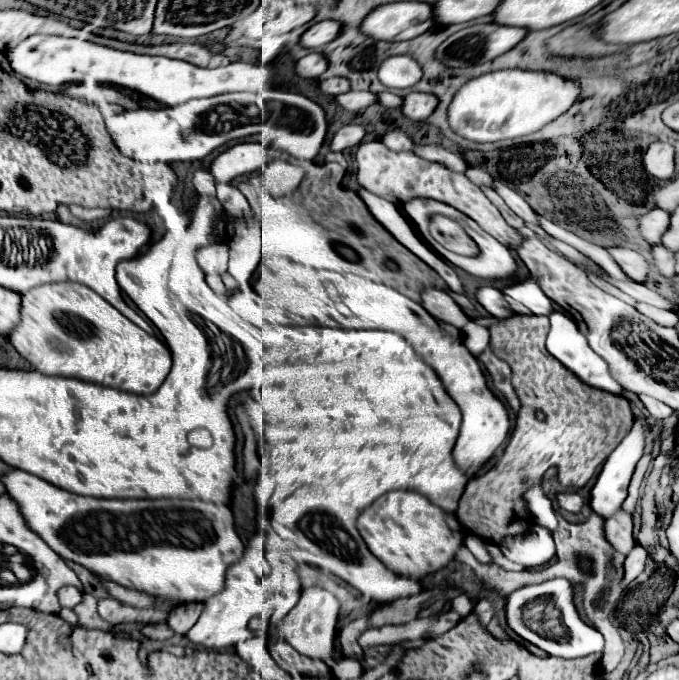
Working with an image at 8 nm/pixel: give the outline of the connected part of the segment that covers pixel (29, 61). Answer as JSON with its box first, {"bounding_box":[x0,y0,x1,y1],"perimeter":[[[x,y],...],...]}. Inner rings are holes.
{"bounding_box":[6,36,272,106],"perimeter":[[[30,36],[20,42],[14,50],[6,52],[6,60],[16,76],[22,80],[32,80],[50,88],[58,88],[62,84],[108,84],[138,92],[158,104],[178,106],[192,98],[208,98],[218,96],[222,92],[258,92],[262,86],[270,86],[272,68],[262,64],[246,64],[232,62],[228,66],[216,70],[196,68],[182,60],[170,60],[164,56],[140,56],[130,52],[120,52],[114,48],[98,46],[92,42],[82,42],[78,38],[62,38],[62,36]]]}

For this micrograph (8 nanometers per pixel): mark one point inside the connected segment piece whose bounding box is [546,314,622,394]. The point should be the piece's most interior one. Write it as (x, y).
(564, 342)

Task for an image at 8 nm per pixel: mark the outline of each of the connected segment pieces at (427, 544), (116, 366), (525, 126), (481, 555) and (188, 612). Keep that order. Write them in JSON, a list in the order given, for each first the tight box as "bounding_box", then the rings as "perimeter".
[{"bounding_box":[358,490,464,580],"perimeter":[[[408,490],[388,492],[368,506],[358,518],[358,532],[370,552],[382,560],[386,568],[418,580],[446,566],[462,546],[464,538],[464,530],[460,530],[456,518],[444,514],[426,496]]]},{"bounding_box":[10,282,172,394],"perimeter":[[[76,282],[42,284],[22,294],[20,324],[10,332],[10,344],[34,370],[46,376],[68,376],[108,388],[154,394],[172,368],[170,350],[124,318],[90,288]]]},{"bounding_box":[448,70,578,142],"perimeter":[[[498,70],[468,80],[448,106],[450,130],[472,142],[496,142],[532,134],[564,114],[578,98],[578,84],[550,72]]]},{"bounding_box":[464,534,492,566],"perimeter":[[[468,534],[466,538],[464,538],[464,546],[474,554],[474,558],[480,562],[480,564],[484,564],[484,566],[488,566],[488,564],[492,564],[492,558],[490,558],[490,552],[486,550],[486,544],[480,540],[480,538],[476,538],[476,536],[472,536],[472,534]]]},{"bounding_box":[168,604,202,636],"perimeter":[[[180,604],[170,610],[168,616],[168,628],[180,636],[184,636],[190,626],[194,626],[198,614],[202,614],[202,604]]]}]

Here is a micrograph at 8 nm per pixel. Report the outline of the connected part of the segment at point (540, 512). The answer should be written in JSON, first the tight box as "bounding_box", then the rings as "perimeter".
{"bounding_box":[524,487,556,531],"perimeter":[[[531,487],[524,493],[524,499],[535,523],[554,531],[556,529],[554,508],[552,508],[552,501],[545,495],[542,487]]]}

